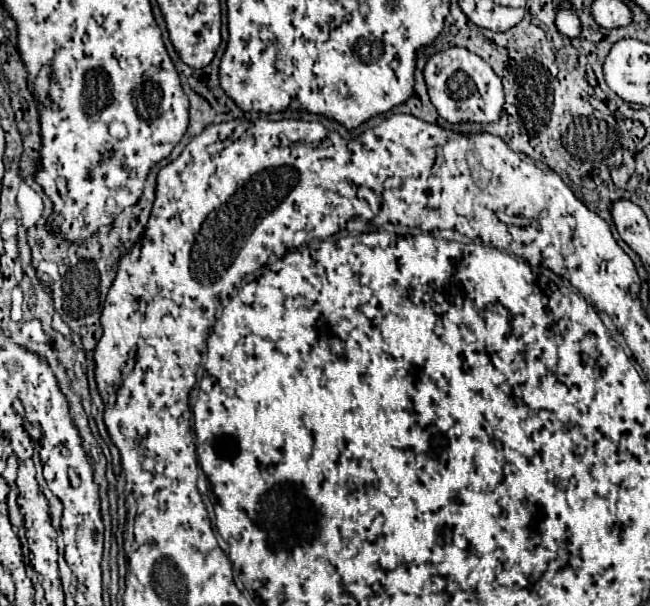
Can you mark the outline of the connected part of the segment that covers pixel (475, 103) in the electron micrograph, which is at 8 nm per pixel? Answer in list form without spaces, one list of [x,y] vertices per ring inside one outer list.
[[[449,47],[435,53],[427,61],[425,83],[437,113],[449,123],[493,123],[503,113],[505,95],[501,77],[491,69],[487,61],[467,49]]]

